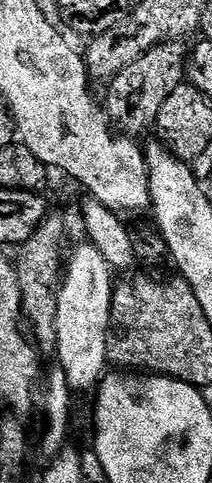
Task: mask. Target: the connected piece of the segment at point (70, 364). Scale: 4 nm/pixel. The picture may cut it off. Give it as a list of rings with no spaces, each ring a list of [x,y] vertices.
[[[91,243],[78,246],[69,256],[64,278],[61,284],[58,303],[58,319],[56,320],[56,351],[60,357],[59,368],[68,377],[69,386],[73,390],[88,389],[97,384],[105,376],[108,360],[108,329],[112,325],[112,291],[114,288],[114,271],[105,256]]]

